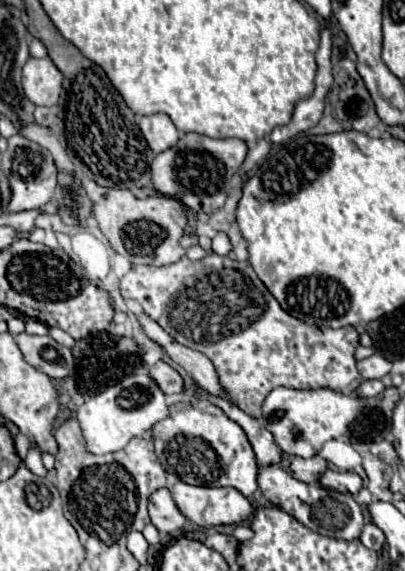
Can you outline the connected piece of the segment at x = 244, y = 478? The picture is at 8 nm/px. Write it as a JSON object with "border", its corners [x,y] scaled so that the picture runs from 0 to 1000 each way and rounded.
{"border":[[[506,699],[422,709],[422,727],[378,744],[378,776],[402,821],[432,825],[452,846],[580,853],[605,870],[625,870],[635,860],[640,814],[605,755]]]}

